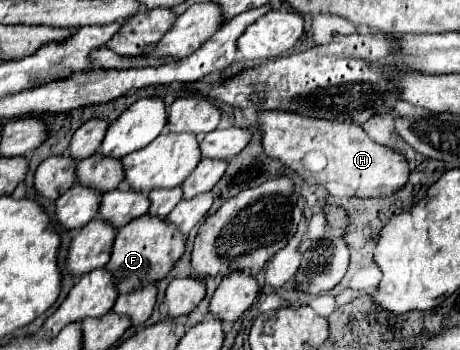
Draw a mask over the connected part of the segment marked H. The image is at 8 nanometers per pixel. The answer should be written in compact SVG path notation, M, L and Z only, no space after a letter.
M280 110L260 114L262 146L270 158L282 160L304 180L316 178L318 184L338 182L352 186L360 198L390 196L406 186L410 168L406 158L392 148L376 144L358 124L344 124L338 120L302 118L302 114L282 114Z

